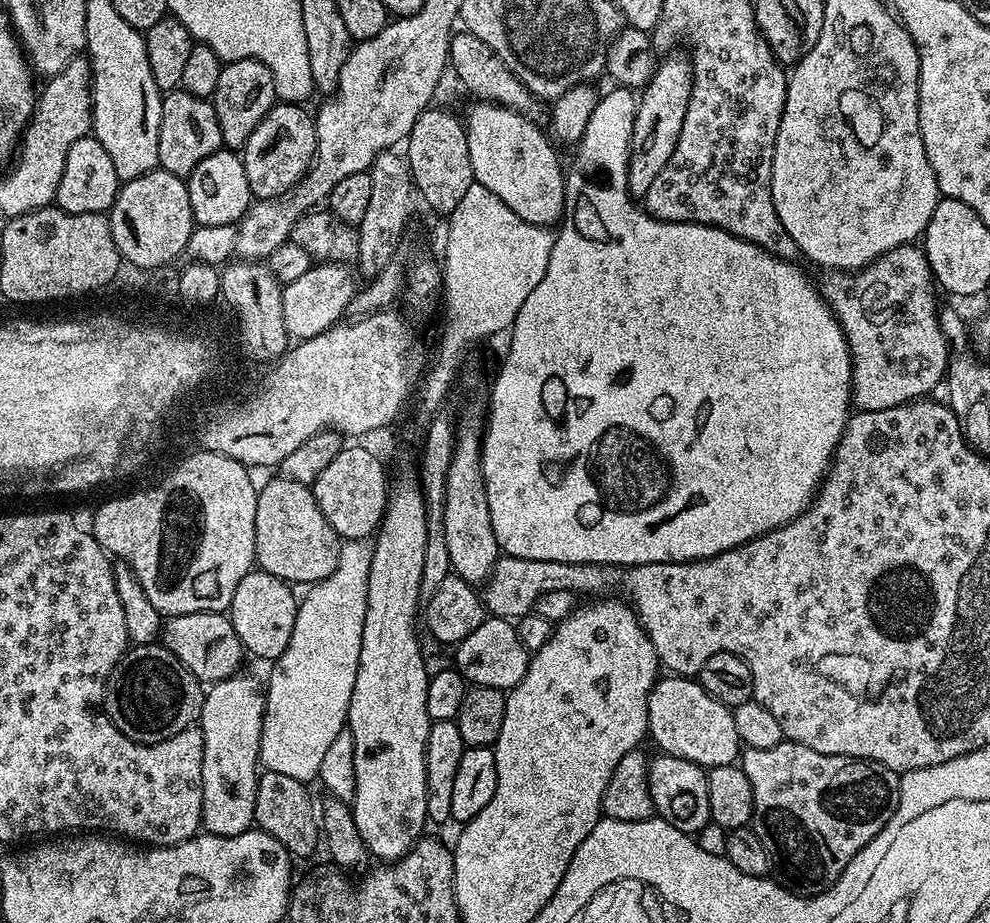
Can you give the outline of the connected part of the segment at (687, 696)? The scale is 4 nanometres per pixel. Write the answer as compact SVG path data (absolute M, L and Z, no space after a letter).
M668 674L657 679L648 699L648 736L661 753L686 758L707 770L737 763L742 752L732 709L715 700L695 679Z

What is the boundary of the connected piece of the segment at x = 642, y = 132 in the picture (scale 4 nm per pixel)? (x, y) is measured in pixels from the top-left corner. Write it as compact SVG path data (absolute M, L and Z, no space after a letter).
M687 59L661 63L639 93L628 163L628 190L633 197L647 196L650 186L654 186L654 178L662 174L662 166L670 162L670 154L678 146L678 134L682 134L682 118L686 118L691 93L692 65Z

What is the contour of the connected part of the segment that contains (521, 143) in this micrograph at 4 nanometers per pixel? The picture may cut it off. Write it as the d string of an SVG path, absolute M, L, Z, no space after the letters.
M476 102L466 115L470 166L474 170L475 183L498 194L518 218L531 224L552 226L564 214L566 172L563 167L560 169L560 160L552 149L553 141L546 132L544 137L543 130L534 121L501 104Z

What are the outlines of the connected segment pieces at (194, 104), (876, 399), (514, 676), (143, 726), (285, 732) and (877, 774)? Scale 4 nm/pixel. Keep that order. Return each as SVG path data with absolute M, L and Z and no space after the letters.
M183 90L167 93L162 99L162 126L158 130L159 167L181 178L187 178L210 154L221 151L222 130L211 99Z
M915 243L903 244L894 250L890 250L886 254L879 256L872 264L868 264L859 272L837 272L829 271L828 276L824 280L824 284L819 285L820 294L824 297L824 301L832 307L832 312L836 316L836 320L840 323L840 329L844 331L844 337L848 339L848 350L852 354L852 404L859 411L869 412L870 410L890 410L899 404L910 404L914 400L927 397L936 387L941 387L942 381L945 379L948 370L948 361L950 359L950 349L948 340L942 334L940 329L940 318L938 315L938 303L936 304L936 292L938 293L938 285L932 275L932 267L926 258L923 247L917 246Z
M489 615L461 644L455 645L454 664L469 685L511 690L522 682L528 669L530 651L519 638L517 625L501 616Z
M150 643L133 645L127 649L119 662L113 665L112 670L105 679L105 692L102 706L105 715L111 718L111 722L118 730L132 741L140 744L156 744L164 741L181 730L191 727L200 718L201 708L204 705L206 695L203 683L196 676L190 674L178 658L170 654L168 648L162 644Z
M344 542L340 545L340 557L338 566L332 576L328 576L319 584L313 584L308 592L299 601L294 618L294 634L290 634L290 646L271 665L272 673L266 680L266 703L264 706L264 725L260 735L260 762L259 767L269 772L286 774L289 778L312 782L319 777L322 758L326 758L326 750L338 738L338 734L345 731L350 710L350 694L354 694L354 678L358 674L358 654L362 650L362 626L366 622L366 594L368 593L368 579L370 578L370 562L372 561L372 544L368 542Z
M785 742L770 750L744 748L738 763L754 790L752 832L762 838L770 854L774 876L779 883L800 896L817 896L846 870L846 866L890 822L900 801L901 773L882 766L877 760L853 756L818 754L810 746Z

